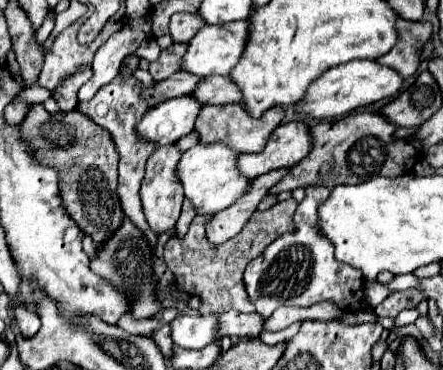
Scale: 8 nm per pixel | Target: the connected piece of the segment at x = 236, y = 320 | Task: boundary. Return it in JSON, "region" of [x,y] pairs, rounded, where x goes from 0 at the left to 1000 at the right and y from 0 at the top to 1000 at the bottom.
{"region":[[[512,841],[499,851],[499,911],[585,911],[598,862],[585,846],[535,846]]]}

